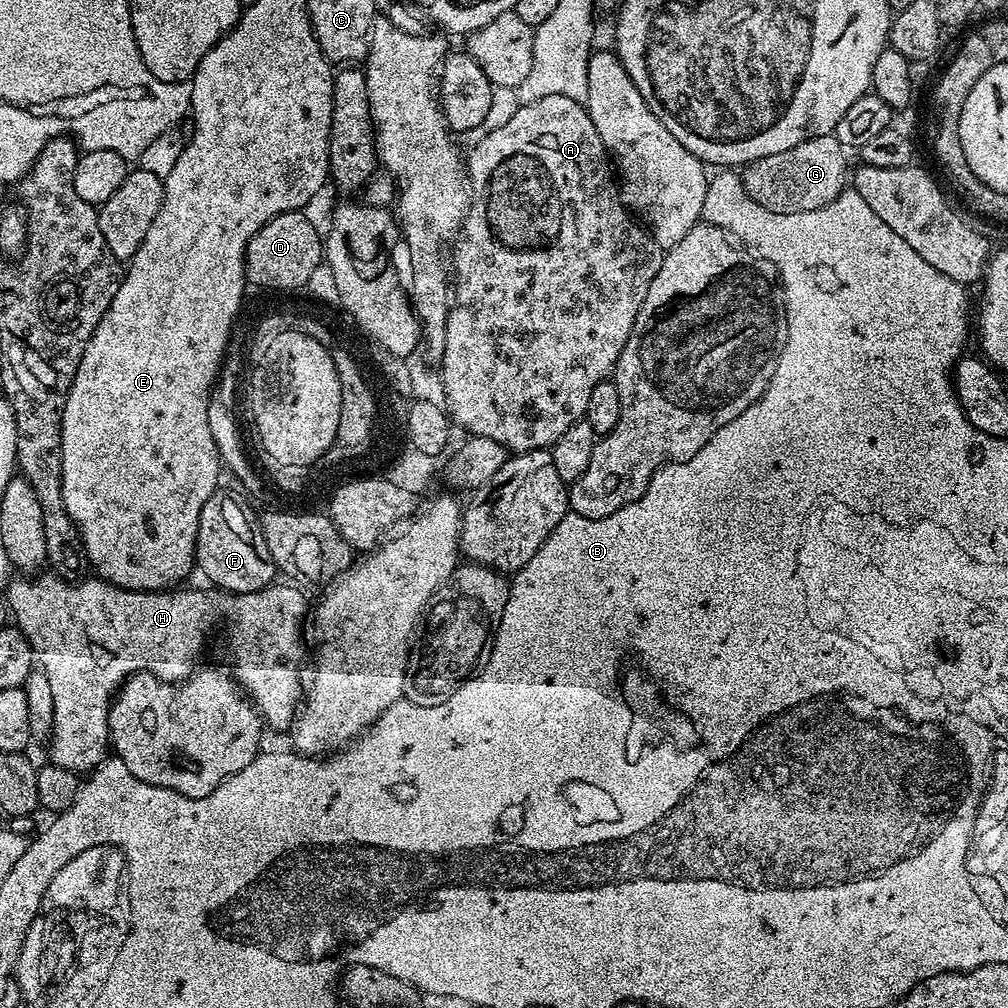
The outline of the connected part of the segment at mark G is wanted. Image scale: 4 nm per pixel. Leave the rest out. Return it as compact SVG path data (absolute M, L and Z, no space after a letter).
M835 135L798 142L798 146L782 150L782 154L766 154L766 158L758 158L743 165L742 179L746 194L750 194L758 206L774 210L774 214L802 214L806 210L822 210L822 206L834 202L834 198L845 191L850 168L848 172L848 160L844 156L847 156L846 150Z

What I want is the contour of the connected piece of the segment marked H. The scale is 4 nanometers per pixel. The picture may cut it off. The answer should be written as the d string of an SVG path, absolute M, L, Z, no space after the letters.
M36 574L31 578L20 578L24 580L10 581L6 603L15 627L19 628L22 635L30 642L35 663L38 665L39 671L46 674L46 678L50 682L50 690L54 694L54 726L52 727L50 737L50 745L52 744L51 763L62 766L66 770L77 774L91 773L92 769L98 767L109 755L110 731L108 729L108 711L111 710L112 701L116 693L119 692L120 687L124 685L124 681L130 676L135 676L137 672L149 672L154 674L159 680L165 680L171 684L187 680L197 667L198 661L196 659L199 658L200 651L204 648L204 639L219 624L224 624L224 632L228 635L228 652L232 655L230 671L236 683L244 689L245 696L256 705L256 709L260 711L260 715L269 729L291 729L294 717L297 715L298 709L302 704L302 668L300 672L300 663L303 660L305 663L306 660L304 644L300 641L300 623L304 620L304 596L298 589L291 588L288 584L280 584L281 582L273 582L268 587L257 592L238 592L235 594L229 594L223 590L213 590L208 586L196 589L181 587L179 590L165 590L163 592L135 592L129 588L119 588L116 584L109 584L108 581L99 578L85 578L79 582L69 582L55 574L47 574L48 576L40 575L44 574Z

